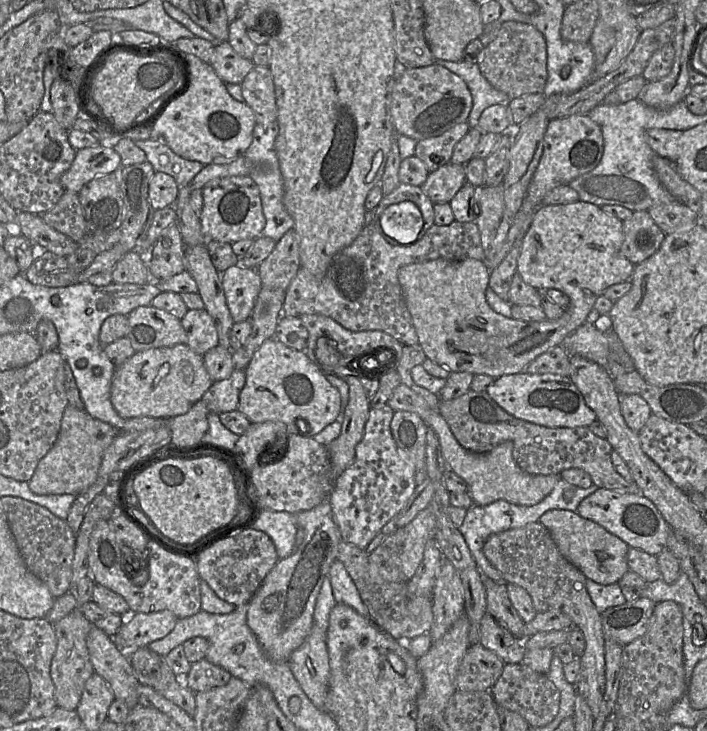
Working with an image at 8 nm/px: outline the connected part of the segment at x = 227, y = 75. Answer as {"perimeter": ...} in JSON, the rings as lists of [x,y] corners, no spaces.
{"perimeter":[[[228,41],[213,46],[214,53],[211,66],[224,83],[240,85],[254,67],[251,60],[238,55]]]}

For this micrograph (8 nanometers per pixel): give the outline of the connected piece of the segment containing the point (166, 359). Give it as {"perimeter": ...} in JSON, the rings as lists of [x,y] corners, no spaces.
{"perimeter":[[[187,344],[151,348],[135,352],[131,358],[115,367],[111,383],[111,402],[122,418],[171,418],[188,412],[197,401],[202,399],[212,382],[202,356],[191,350]]]}

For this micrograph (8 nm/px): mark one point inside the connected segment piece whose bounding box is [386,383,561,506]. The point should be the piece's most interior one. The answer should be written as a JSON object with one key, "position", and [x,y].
{"position":[491,476]}

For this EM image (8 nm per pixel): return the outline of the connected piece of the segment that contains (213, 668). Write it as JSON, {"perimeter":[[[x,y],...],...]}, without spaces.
{"perimeter":[[[202,659],[191,664],[191,669],[183,678],[183,683],[197,693],[224,686],[231,678],[232,675],[224,668]]]}

